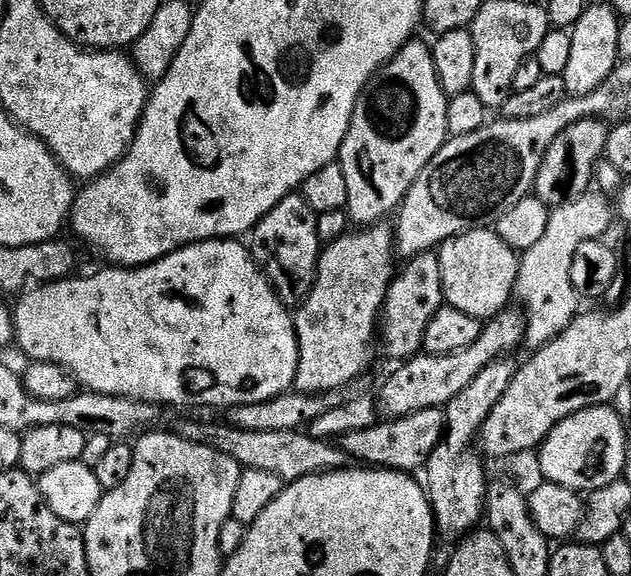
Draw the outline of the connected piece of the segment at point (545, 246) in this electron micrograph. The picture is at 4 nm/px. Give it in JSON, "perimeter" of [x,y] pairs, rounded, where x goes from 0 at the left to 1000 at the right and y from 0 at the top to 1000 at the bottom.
{"perimeter":[[[932,337],[887,361],[875,361],[870,392],[857,420],[851,420],[845,434],[827,439],[816,514],[835,552],[837,599],[859,601],[876,594],[876,587],[891,580],[919,547],[921,517],[908,497],[908,483],[902,483],[908,470],[908,441],[914,441],[921,420],[960,411],[968,396],[968,375],[971,382],[970,349],[954,337]]]}

